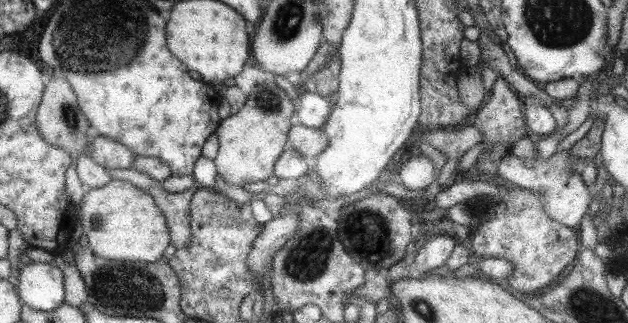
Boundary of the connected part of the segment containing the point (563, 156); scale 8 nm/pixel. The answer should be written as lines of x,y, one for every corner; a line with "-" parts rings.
567,150
553,154
549,157
538,157
536,160
523,159
507,153
499,160
497,168
497,178
512,186
533,192
539,195
543,201
544,213
556,223
564,224
565,227
573,227
579,223
581,215
585,213
589,205
589,195
585,185
579,179
579,171
569,171
569,161
567,161

